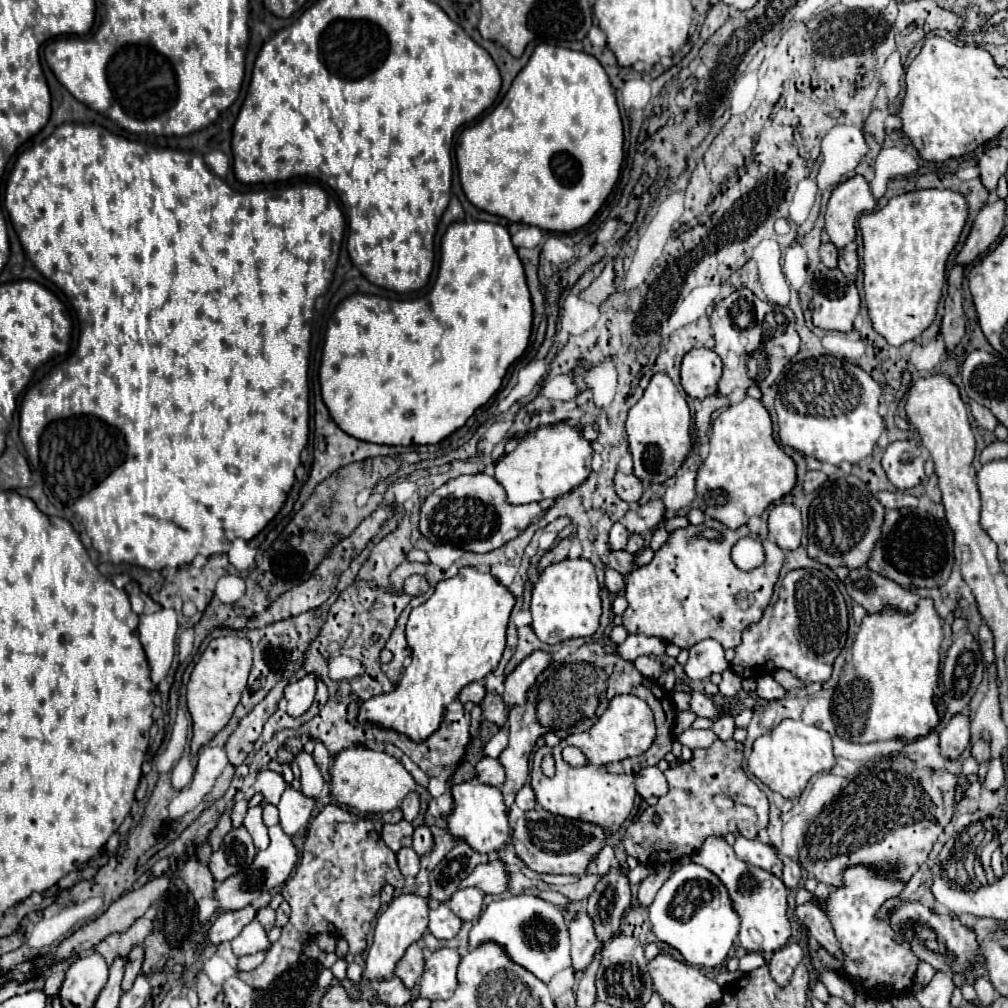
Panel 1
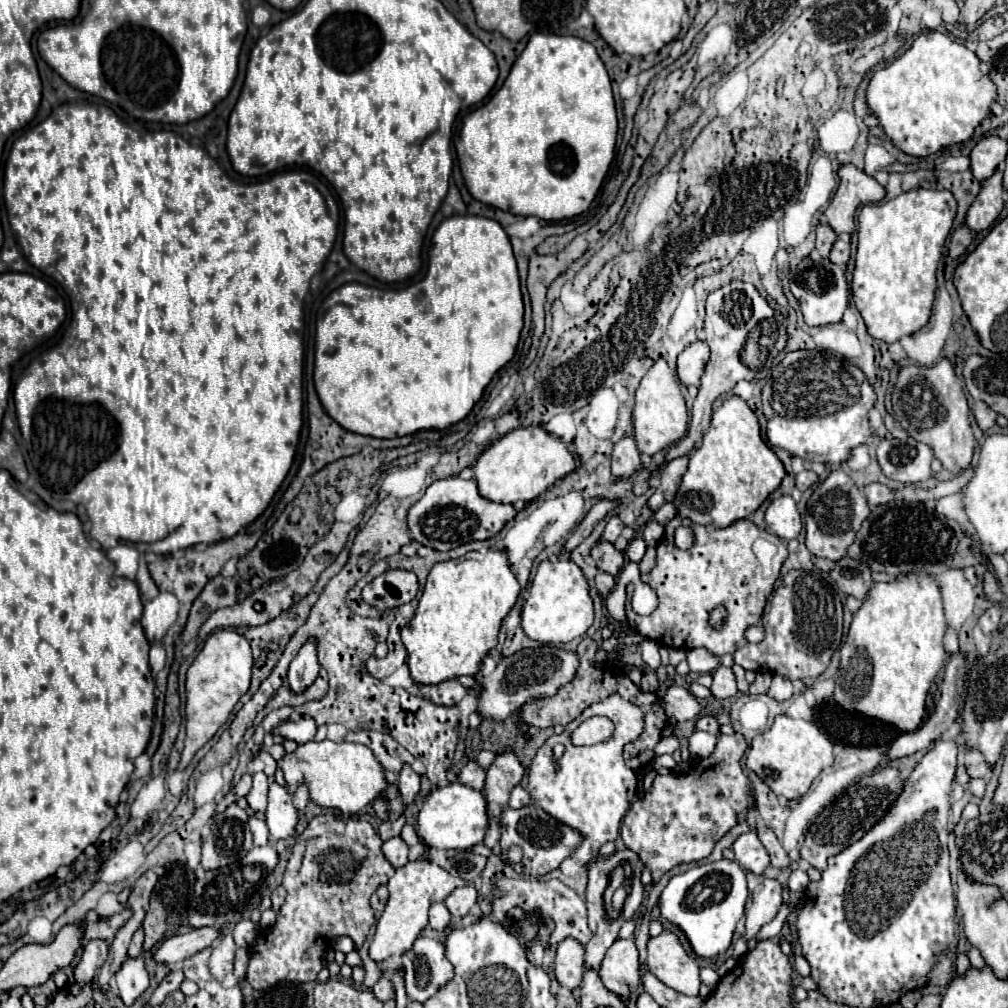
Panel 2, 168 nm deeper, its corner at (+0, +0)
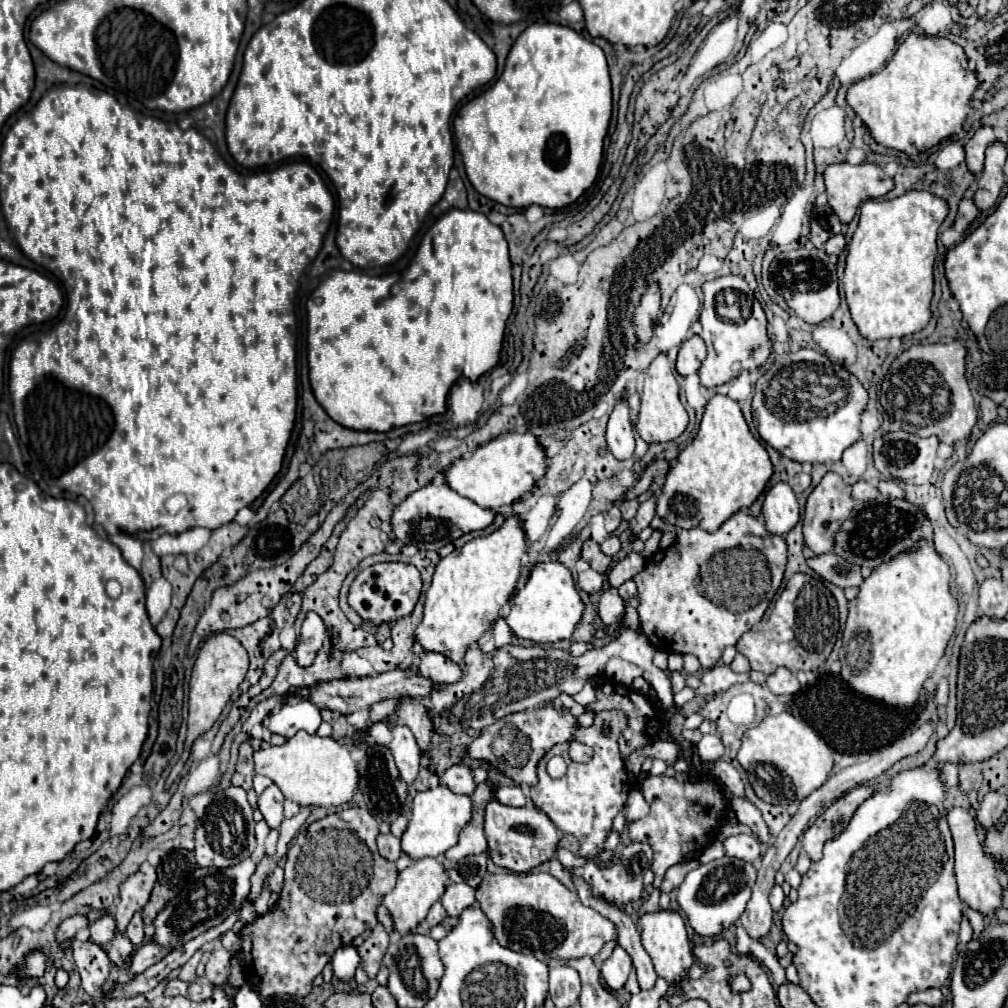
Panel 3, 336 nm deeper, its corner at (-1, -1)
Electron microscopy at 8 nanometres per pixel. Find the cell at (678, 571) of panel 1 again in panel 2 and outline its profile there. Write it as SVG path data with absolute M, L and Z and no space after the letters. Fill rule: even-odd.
M674 518L664 532L664 538L658 544L656 564L648 574L642 574L640 580L648 586L652 586L658 594L658 608L650 616L638 616L632 606L632 590L634 584L626 586L626 618L636 626L636 630L658 642L660 646L672 646L672 648L706 648L714 656L722 656L726 652L734 654L738 648L746 646L744 632L748 626L758 624L760 616L764 612L766 600L772 594L774 582L780 576L782 562L786 560L788 550L786 544L766 530L758 528L750 520L738 520L726 528L706 528L700 524L690 522L688 518ZM678 526L688 526L694 532L694 544L688 550L680 550L674 544L674 530ZM756 538L770 540L778 552L772 558L772 570L764 572L760 560L756 558L752 544ZM716 606L724 606L728 616L718 628L710 626L710 612ZM674 632L680 634L680 638L674 638Z

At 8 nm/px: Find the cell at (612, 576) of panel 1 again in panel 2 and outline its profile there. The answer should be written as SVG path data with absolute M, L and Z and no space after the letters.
M598 572L596 574L596 578L594 578L594 586L596 586L596 590L600 592L600 596L608 596L610 592L612 592L612 588L614 588L614 576L610 576L610 574L606 574L606 572Z

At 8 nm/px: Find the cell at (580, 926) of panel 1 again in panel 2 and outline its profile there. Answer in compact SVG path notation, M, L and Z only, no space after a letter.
M566 938L556 948L554 976L562 986L574 990L580 986L582 974L584 974L584 946L572 938Z

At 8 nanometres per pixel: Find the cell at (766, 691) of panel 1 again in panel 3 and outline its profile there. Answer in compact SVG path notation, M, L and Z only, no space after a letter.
M779 667L775 673L771 673L767 677L767 685L775 695L795 695L801 691L797 677L791 671L787 671L785 667Z

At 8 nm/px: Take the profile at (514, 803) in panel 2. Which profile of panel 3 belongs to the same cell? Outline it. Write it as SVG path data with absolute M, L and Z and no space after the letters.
M513 785L513 787L499 787L497 793L495 793L495 797L497 797L499 803L511 805L511 807L523 807L525 801L527 801L519 785Z

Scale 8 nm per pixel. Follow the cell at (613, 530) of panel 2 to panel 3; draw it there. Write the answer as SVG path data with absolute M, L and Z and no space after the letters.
M611 507L611 509L605 513L605 529L607 529L609 533L613 533L619 525L621 525L621 511L619 511L619 507Z

